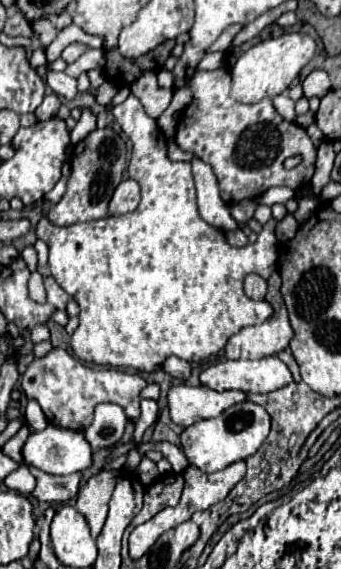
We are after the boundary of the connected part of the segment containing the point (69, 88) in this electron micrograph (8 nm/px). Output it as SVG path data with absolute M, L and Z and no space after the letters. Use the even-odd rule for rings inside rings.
M47 69L46 82L48 86L62 98L66 100L72 100L76 96L76 80L72 78L60 78L60 76L68 76L65 72L56 72Z

